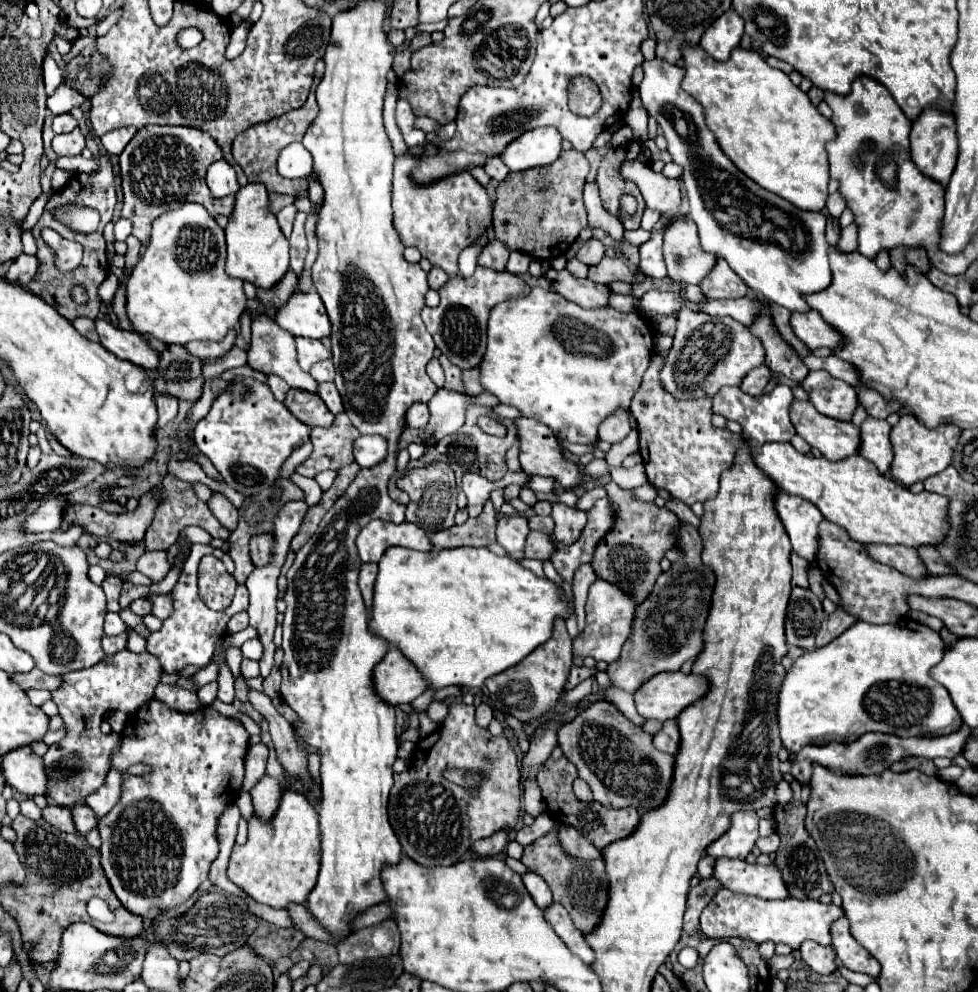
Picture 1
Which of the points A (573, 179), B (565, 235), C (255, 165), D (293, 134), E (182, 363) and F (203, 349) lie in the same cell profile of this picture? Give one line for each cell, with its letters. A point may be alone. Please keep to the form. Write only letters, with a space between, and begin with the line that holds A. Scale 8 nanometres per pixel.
A B
C D
E
F

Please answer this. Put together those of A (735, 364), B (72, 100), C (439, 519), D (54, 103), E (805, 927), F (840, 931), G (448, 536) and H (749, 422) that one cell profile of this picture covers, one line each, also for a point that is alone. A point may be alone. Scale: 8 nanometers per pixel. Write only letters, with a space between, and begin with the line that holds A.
A
B D
C
E
F
G
H

